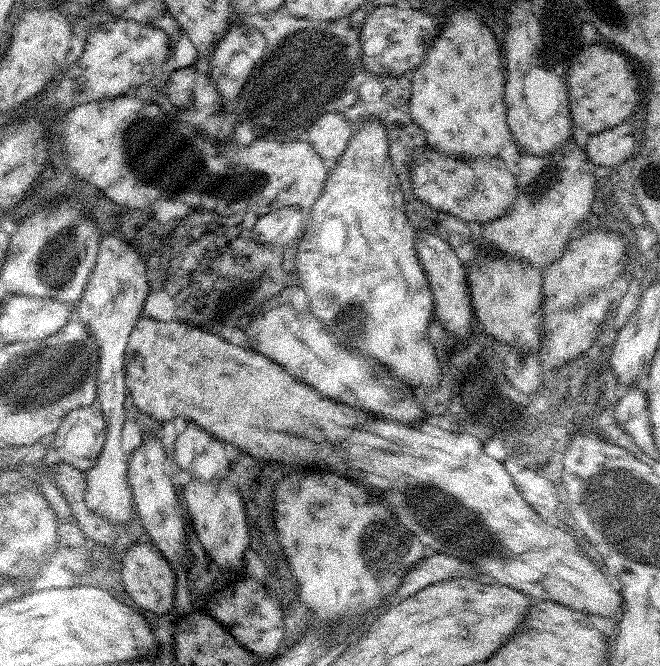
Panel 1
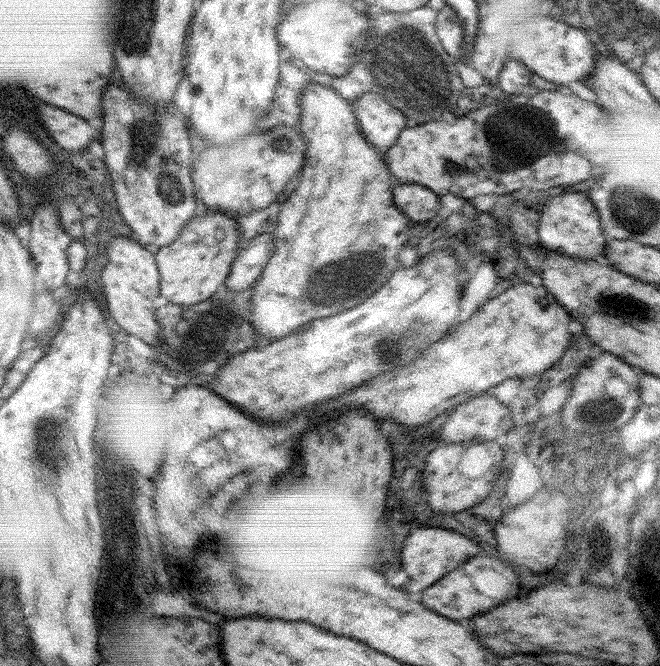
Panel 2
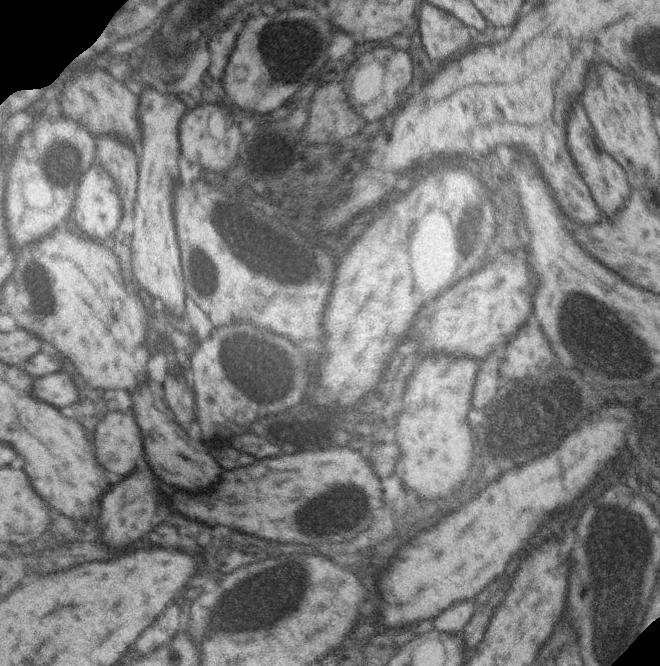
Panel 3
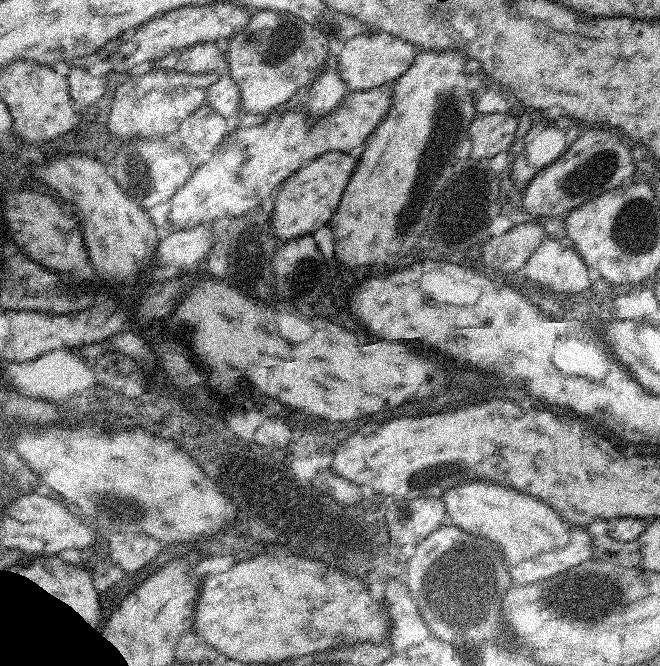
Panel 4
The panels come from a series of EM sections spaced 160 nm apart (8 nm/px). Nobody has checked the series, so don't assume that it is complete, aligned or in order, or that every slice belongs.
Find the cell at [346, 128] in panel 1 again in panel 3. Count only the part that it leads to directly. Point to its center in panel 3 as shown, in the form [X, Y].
[117, 441]

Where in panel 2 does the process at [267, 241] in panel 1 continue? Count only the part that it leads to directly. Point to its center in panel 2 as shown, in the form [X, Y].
[421, 206]

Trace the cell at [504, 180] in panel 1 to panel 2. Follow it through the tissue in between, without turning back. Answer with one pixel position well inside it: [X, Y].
[254, 172]

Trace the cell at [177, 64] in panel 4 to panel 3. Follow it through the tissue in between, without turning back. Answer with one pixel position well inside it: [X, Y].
[17, 346]

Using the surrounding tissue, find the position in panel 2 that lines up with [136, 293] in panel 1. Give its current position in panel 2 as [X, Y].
[555, 256]

